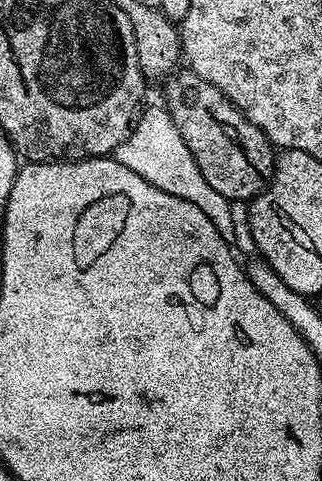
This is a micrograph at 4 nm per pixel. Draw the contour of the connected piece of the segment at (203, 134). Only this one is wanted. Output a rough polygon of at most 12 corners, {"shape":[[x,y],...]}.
{"shape":[[191,70],[168,77],[171,118],[230,202],[273,178],[275,149]]}

